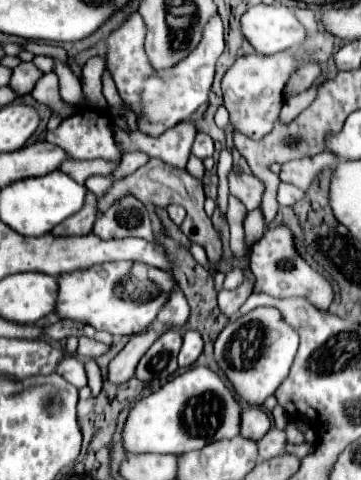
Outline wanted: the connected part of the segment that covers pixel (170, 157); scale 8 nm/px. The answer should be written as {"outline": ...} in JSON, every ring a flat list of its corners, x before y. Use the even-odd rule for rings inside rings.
{"outline":[[191,119,167,129,161,137,149,137,139,131,125,131,117,125,111,125,111,131,115,141,123,147,123,153,149,153,149,157,163,159,165,163,171,163,179,169,187,165,191,143,197,135,197,127]]}

